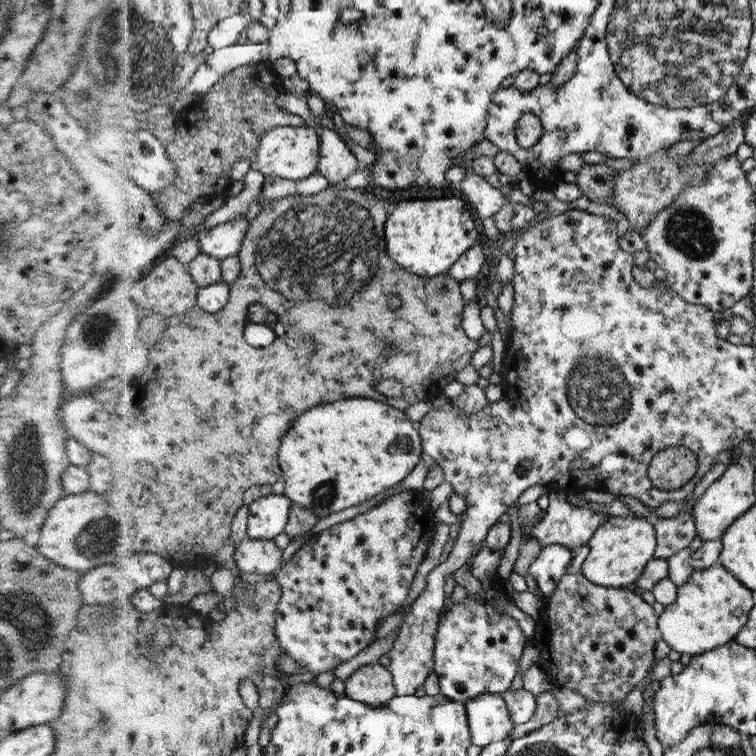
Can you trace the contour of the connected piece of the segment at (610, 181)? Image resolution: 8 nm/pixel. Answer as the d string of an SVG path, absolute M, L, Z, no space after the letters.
M586 164L577 173L576 184L590 201L606 202L614 192L616 171L601 164Z

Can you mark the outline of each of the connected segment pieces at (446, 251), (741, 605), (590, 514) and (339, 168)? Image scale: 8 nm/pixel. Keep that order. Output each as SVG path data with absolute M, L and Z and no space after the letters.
M460 197L400 202L388 216L387 244L392 260L420 277L449 273L451 266L478 241L476 222Z
M719 562L707 569L695 569L690 578L677 586L677 597L660 614L664 642L681 655L703 655L716 647L731 643L751 618L752 592L729 569Z
M561 491L549 493L548 498L549 506L544 510L544 518L528 530L530 536L539 542L542 549L551 544L566 545L570 549L584 546L591 539L591 536L595 534L599 524L602 524L611 517L605 513L602 513L602 515L594 513L588 505L576 507L568 503L567 495Z
M318 128L323 141L322 160L319 172L328 177L332 183L344 184L350 176L356 174L358 167L362 165L358 162L356 154L348 144L344 142L338 130Z

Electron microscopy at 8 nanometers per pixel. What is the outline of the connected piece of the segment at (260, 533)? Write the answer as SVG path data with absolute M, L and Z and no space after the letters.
M272 494L255 500L249 507L249 536L272 540L286 532L294 501L286 494Z

